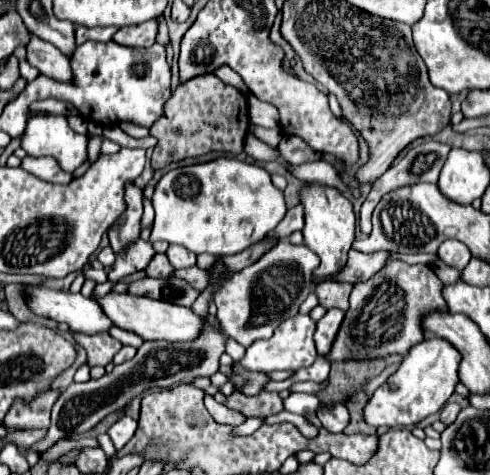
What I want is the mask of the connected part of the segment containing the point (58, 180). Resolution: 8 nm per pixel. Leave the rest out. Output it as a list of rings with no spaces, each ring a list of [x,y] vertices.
[[[25,156],[21,160],[21,168],[45,182],[51,182],[51,184],[67,184],[73,180],[71,174],[63,172],[59,168],[59,164],[55,162],[55,158],[49,158],[49,156],[43,156],[43,158],[33,158],[33,156]]]

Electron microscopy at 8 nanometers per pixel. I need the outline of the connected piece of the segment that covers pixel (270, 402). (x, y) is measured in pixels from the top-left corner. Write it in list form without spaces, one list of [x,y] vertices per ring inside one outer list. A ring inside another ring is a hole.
[[[235,392],[227,398],[225,406],[239,410],[245,416],[271,416],[283,410],[283,400],[277,392],[261,392],[257,396],[245,396]]]

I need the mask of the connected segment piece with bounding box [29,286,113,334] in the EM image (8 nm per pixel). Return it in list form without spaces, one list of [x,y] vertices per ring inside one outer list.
[[[45,286],[33,290],[29,308],[39,316],[51,318],[55,322],[65,322],[73,332],[101,334],[109,332],[113,326],[113,322],[101,314],[101,306],[97,306],[95,300],[81,294],[49,290]]]

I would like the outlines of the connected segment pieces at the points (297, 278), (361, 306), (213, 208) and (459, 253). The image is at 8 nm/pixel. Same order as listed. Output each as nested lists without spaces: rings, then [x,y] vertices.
[[[281,240],[255,264],[239,272],[229,272],[223,258],[217,258],[209,268],[209,286],[213,288],[217,320],[223,332],[245,348],[255,340],[269,338],[285,318],[293,318],[299,312],[299,306],[313,292],[313,270],[317,264],[319,258],[305,244],[297,246],[289,240]]]
[[[389,260],[373,278],[365,282],[357,282],[353,286],[351,298],[349,298],[349,310],[345,312],[345,318],[341,322],[341,330],[337,332],[337,338],[325,356],[329,362],[345,362],[345,360],[377,360],[387,358],[391,354],[403,354],[407,352],[415,342],[423,340],[423,318],[425,312],[445,312],[445,300],[443,300],[443,282],[437,278],[433,270],[425,264],[405,264],[401,260]]]
[[[217,158],[203,164],[169,170],[155,186],[153,208],[155,208],[155,222],[151,230],[151,242],[165,240],[169,244],[185,246],[193,254],[207,252],[213,256],[231,256],[263,240],[281,222],[287,210],[283,192],[273,186],[267,170],[235,158]]]
[[[445,240],[439,250],[437,250],[437,256],[447,262],[449,266],[453,268],[459,268],[463,270],[467,266],[467,262],[471,260],[471,252],[465,244],[461,244],[459,240]]]

